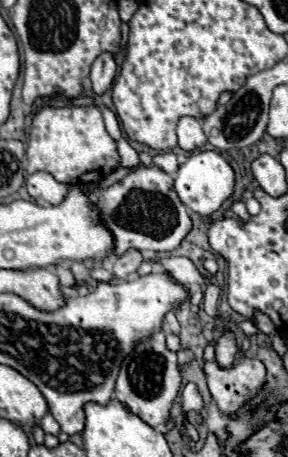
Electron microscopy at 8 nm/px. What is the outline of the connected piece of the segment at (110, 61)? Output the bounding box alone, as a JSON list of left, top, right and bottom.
[90,53,116,95]

